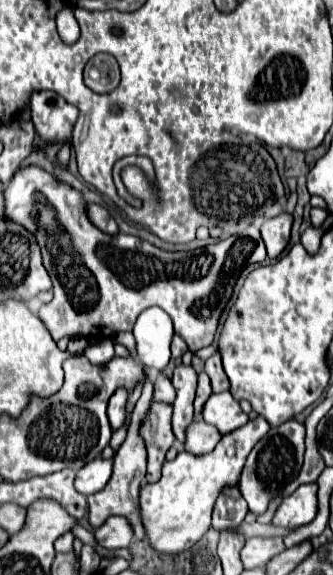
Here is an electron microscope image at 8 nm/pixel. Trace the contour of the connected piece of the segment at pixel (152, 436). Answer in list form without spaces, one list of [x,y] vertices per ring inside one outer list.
[[[152,400],[152,406],[140,426],[140,436],[142,436],[142,440],[146,444],[146,452],[148,452],[146,482],[156,482],[160,478],[164,454],[174,444],[170,418],[172,418],[172,404]]]

